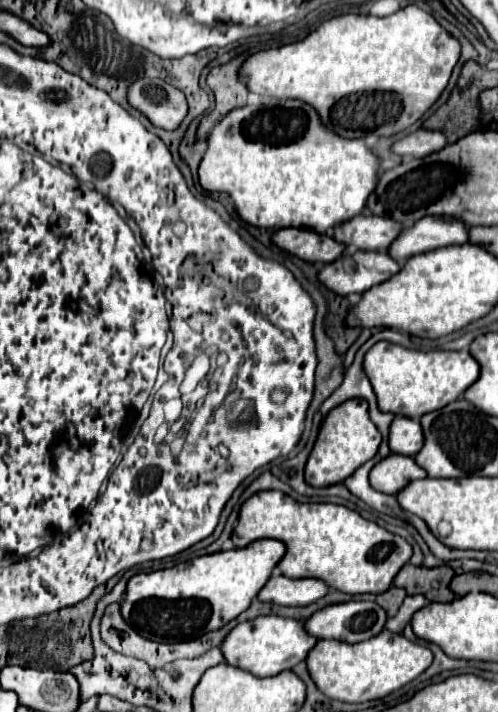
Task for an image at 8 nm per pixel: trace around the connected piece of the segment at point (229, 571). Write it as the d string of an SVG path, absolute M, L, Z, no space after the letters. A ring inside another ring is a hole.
M259 539L245 549L219 551L171 569L133 575L127 583L127 599L121 605L123 619L145 639L165 643L191 641L209 631L217 631L251 607L285 553L285 543Z

